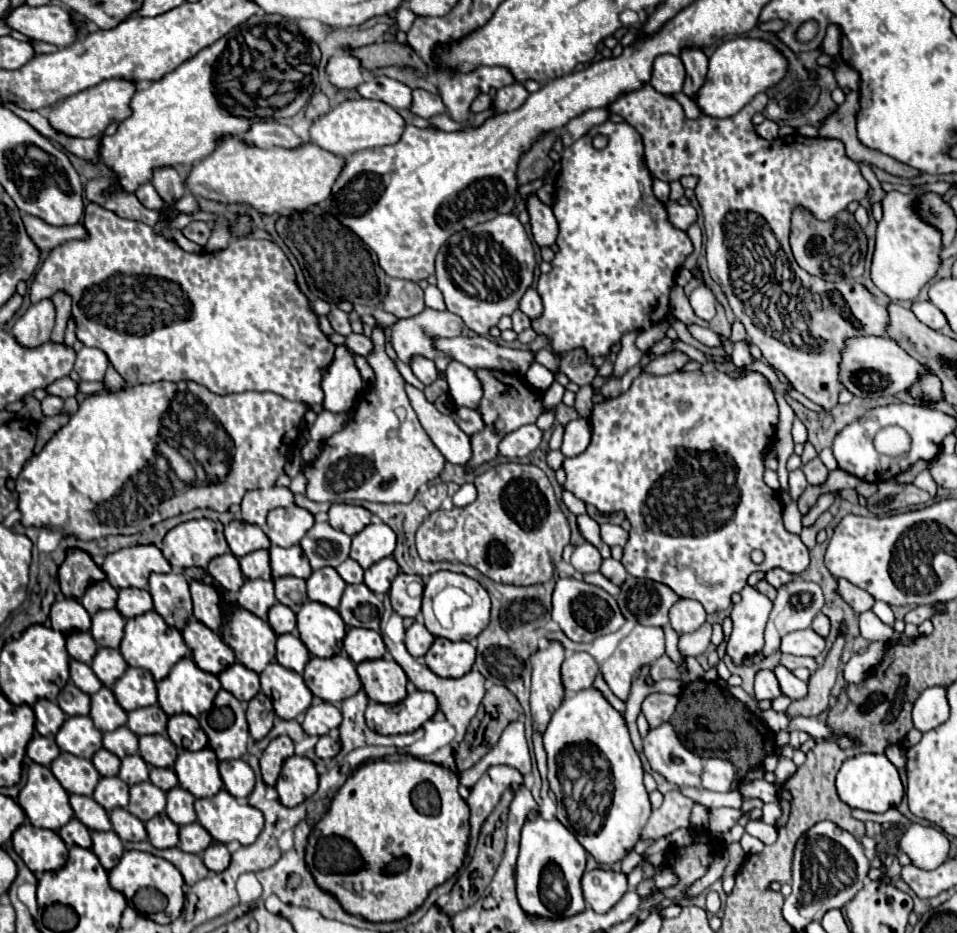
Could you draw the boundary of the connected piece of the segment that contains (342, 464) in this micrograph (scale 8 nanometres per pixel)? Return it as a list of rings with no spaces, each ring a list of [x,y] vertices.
[[[372,328],[374,352],[366,358],[376,374],[374,392],[368,392],[356,404],[354,416],[348,424],[322,442],[320,456],[302,466],[306,476],[306,498],[314,502],[350,502],[350,500],[368,500],[368,502],[410,502],[416,490],[434,480],[444,468],[444,456],[430,442],[424,432],[410,400],[404,392],[404,378],[388,358],[384,346],[384,332]]]

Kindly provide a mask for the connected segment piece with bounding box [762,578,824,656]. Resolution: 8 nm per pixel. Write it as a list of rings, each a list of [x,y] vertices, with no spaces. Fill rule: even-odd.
[[[794,578],[792,582],[778,588],[770,620],[766,624],[766,646],[764,656],[780,652],[780,638],[784,634],[810,628],[814,616],[820,612],[824,596],[818,584]]]

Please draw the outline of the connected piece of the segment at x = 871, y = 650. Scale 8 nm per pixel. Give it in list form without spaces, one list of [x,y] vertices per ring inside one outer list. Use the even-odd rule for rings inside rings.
[[[872,642],[864,652],[858,652],[850,658],[850,662],[844,666],[844,678],[850,684],[860,684],[868,674],[880,664],[880,658],[884,656],[884,642]]]

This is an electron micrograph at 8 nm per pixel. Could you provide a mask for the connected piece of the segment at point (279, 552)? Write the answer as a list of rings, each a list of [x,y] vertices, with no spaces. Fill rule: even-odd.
[[[270,546],[270,566],[272,566],[272,578],[282,578],[282,576],[296,576],[296,578],[308,578],[312,574],[310,564],[302,548],[290,546],[290,548],[280,548],[280,546]]]

